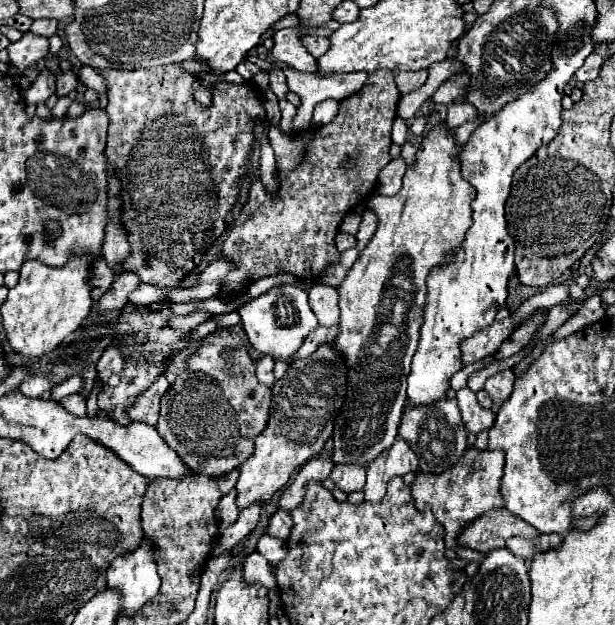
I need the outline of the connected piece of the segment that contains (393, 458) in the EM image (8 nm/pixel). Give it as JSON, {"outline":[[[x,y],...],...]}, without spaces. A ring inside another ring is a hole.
{"outline":[[[396,439],[396,443],[384,451],[384,455],[378,455],[372,465],[368,465],[364,495],[366,501],[378,503],[384,497],[386,483],[394,475],[404,475],[408,471],[418,471],[418,459],[414,451],[404,443],[404,439]]]}

